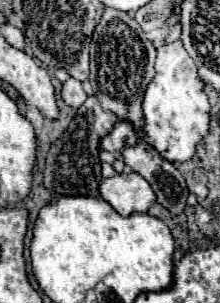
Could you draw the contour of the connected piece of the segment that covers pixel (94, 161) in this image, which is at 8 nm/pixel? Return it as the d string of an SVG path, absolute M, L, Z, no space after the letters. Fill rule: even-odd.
M90 96L74 112L74 118L70 120L62 138L58 138L46 154L44 186L52 190L54 196L100 196L100 140L112 132L116 122L118 118L110 116L110 112L104 112L94 96Z

